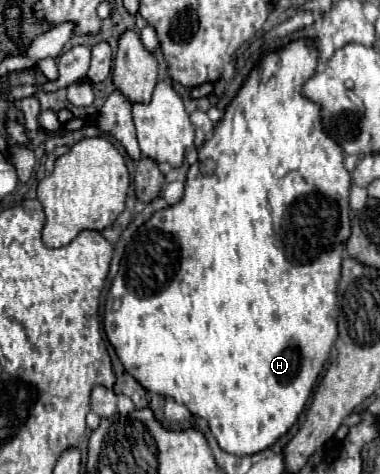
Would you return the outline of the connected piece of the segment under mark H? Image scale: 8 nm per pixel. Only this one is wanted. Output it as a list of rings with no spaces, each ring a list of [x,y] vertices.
[[[313,39],[291,41],[283,49],[269,51],[261,57],[259,65],[253,67],[251,75],[245,79],[237,95],[225,107],[221,121],[215,125],[213,137],[205,141],[199,151],[199,157],[215,161],[215,171],[211,175],[203,175],[199,169],[199,163],[203,159],[199,159],[197,165],[189,167],[185,197],[177,205],[169,205],[163,211],[153,213],[153,217],[137,229],[135,237],[125,249],[119,273],[107,296],[108,302],[102,321],[103,330],[111,345],[115,347],[125,371],[131,373],[147,391],[171,397],[177,403],[187,405],[187,409],[193,415],[203,417],[209,423],[209,429],[217,439],[219,447],[233,455],[259,453],[289,431],[289,427],[297,421],[299,413],[303,411],[311,395],[311,389],[325,361],[329,359],[331,345],[337,339],[337,281],[341,277],[343,247],[351,233],[349,227],[351,173],[343,165],[345,153],[341,145],[337,145],[337,141],[333,141],[321,125],[321,107],[315,101],[307,99],[301,91],[303,83],[309,77],[313,77],[317,69],[317,59],[319,49]]]

